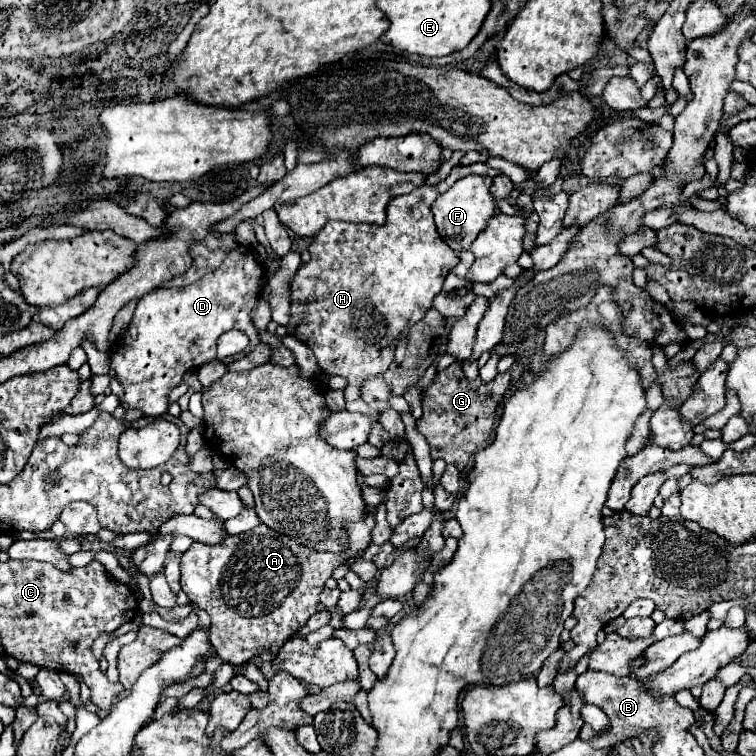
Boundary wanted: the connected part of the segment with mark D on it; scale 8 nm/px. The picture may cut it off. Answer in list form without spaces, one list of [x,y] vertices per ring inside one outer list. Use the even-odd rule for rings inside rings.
[[[244,245],[232,249],[222,265],[186,287],[154,289],[138,299],[132,323],[117,339],[110,361],[118,381],[124,387],[124,403],[130,409],[142,411],[146,417],[160,417],[168,411],[168,393],[176,387],[184,373],[202,367],[216,359],[218,337],[230,329],[244,331],[250,339],[246,351],[234,357],[224,357],[222,363],[234,363],[250,353],[260,343],[260,331],[252,323],[252,309],[262,291],[264,267],[258,255]]]

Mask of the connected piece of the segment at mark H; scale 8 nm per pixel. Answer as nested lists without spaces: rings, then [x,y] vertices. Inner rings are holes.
[[[422,185],[408,195],[390,199],[386,207],[388,217],[382,227],[372,227],[368,223],[328,221],[308,245],[310,261],[296,271],[290,283],[290,323],[294,327],[288,327],[288,335],[306,343],[326,373],[342,375],[348,381],[344,389],[348,411],[378,417],[378,413],[374,413],[360,397],[364,381],[388,369],[394,359],[394,345],[398,343],[398,337],[402,337],[410,325],[424,317],[432,305],[432,299],[440,293],[448,271],[458,263],[458,255],[454,255],[454,251],[438,237],[432,219],[430,205],[438,195],[440,193],[434,185]]]

